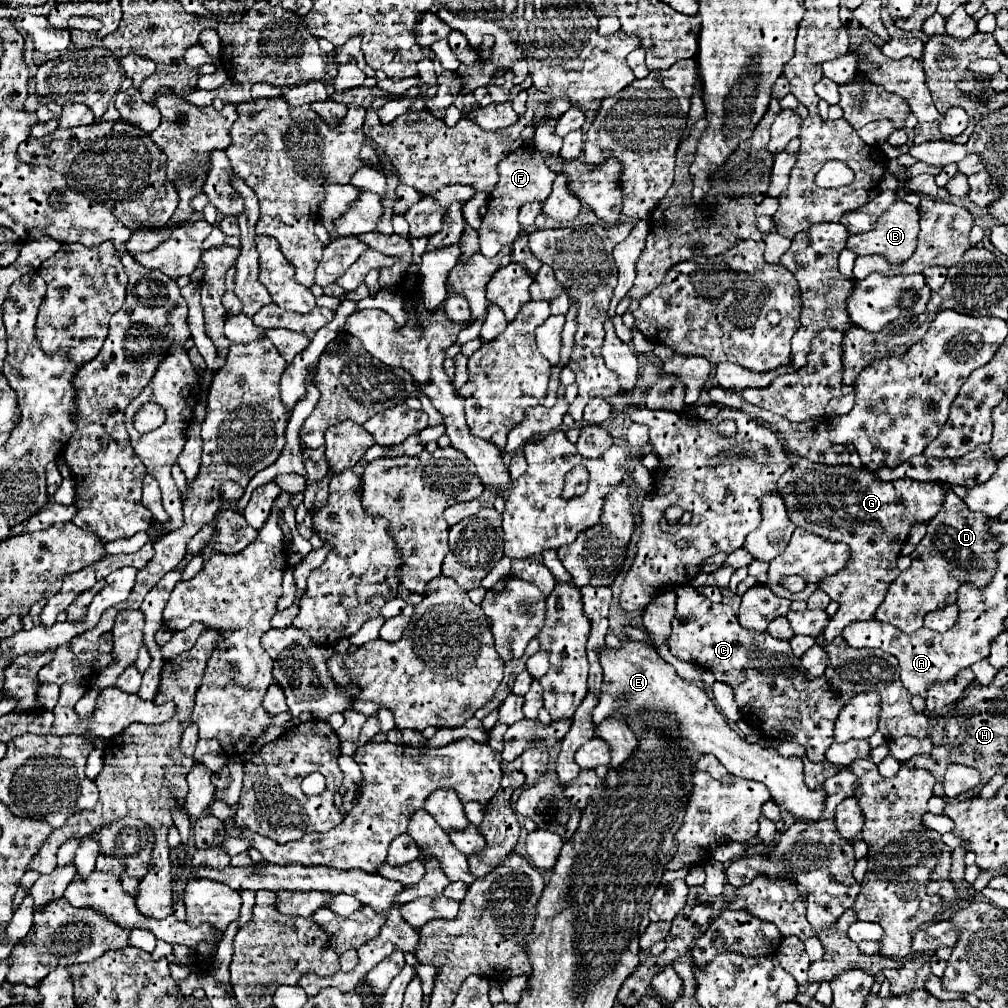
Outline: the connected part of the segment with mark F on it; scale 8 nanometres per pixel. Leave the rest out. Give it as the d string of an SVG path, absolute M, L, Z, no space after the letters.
M521 146L499 162L499 182L489 196L489 204L487 204L489 210L483 216L483 222L479 228L479 240L481 240L481 254L483 256L493 258L501 250L501 246L511 244L521 234L519 220L517 220L519 208L531 200L543 202L551 194L553 180L555 180L555 172L551 172L547 168L545 158L533 146Z

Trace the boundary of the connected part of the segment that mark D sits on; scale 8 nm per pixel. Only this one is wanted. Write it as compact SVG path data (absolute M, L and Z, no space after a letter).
M949 488L943 508L927 522L927 534L911 554L911 566L889 586L885 602L879 606L875 618L911 634L923 628L927 612L955 604L961 584L985 588L995 574L995 552L1001 548L995 536L987 532L987 520L991 518L983 516L983 512L971 512Z

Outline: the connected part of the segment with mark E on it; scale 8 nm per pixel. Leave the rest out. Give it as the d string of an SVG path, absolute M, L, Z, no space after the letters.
M621 640L619 648L603 646L599 652L599 664L603 668L603 688L601 700L593 710L593 722L599 724L601 720L613 716L613 712L621 712L623 718L629 722L641 710L663 710L673 714L679 720L681 738L691 740L699 752L713 754L717 760L739 778L749 778L763 782L773 800L779 804L781 810L789 810L795 818L805 822L815 822L821 818L825 792L823 788L809 790L803 782L803 762L799 758L783 758L775 748L761 748L759 744L747 744L739 738L727 724L725 716L713 704L705 690L697 688L681 680L671 664L667 664L647 642L637 640Z

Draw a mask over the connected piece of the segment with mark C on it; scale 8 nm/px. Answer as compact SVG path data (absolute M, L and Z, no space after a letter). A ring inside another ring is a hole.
M691 586L675 588L677 592L677 614L673 618L673 632L669 636L669 650L685 662L693 662L703 670L711 670L719 682L725 682L733 688L735 702L741 708L743 720L755 728L761 736L773 740L789 740L797 742L807 750L807 758L811 762L823 762L827 748L833 744L833 726L839 716L839 710L845 706L845 700L839 696L829 696L831 686L825 676L811 680L805 676L801 660L791 652L787 640L777 640L767 632L755 632L743 628L737 620L737 614L727 604L715 604L703 594L699 594Z

